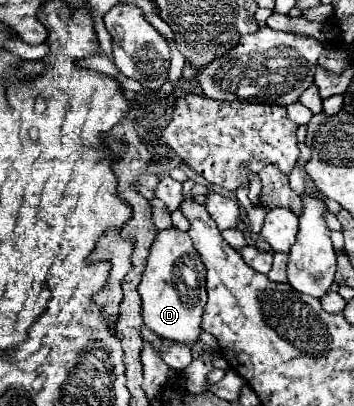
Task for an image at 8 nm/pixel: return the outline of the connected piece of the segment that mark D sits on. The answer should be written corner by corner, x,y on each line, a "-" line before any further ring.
177,227
159,231
151,245
143,279
137,287
143,299
145,325
159,337
167,337
187,345
195,343
201,333
201,315
207,301
205,277
207,267
203,265
203,259
193,247
189,235

